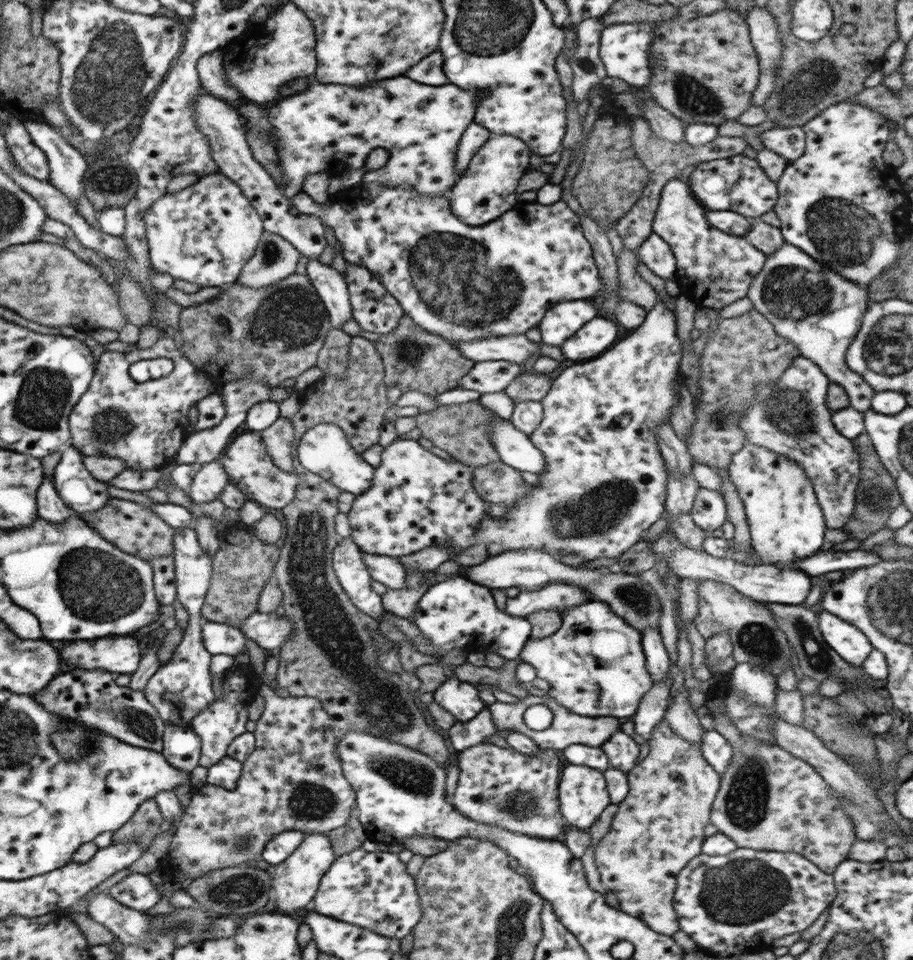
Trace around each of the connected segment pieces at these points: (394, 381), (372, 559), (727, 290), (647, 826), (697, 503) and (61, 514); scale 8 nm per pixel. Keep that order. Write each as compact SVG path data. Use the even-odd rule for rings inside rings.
M407 315L400 318L400 324L392 332L379 335L373 343L383 360L383 383L387 389L397 386L401 391L418 390L433 398L458 387L475 365L450 341L420 328Z
M362 550L361 555L373 580L382 582L388 589L407 588L405 586L407 571L399 561L399 557L370 554Z
M682 177L672 179L662 188L652 231L664 239L674 253L676 259L674 276L688 280L694 280L696 276L694 290L696 296L704 294L704 300L696 298L693 302L719 310L747 296L750 285L754 277L760 274L767 255L751 246L744 237L728 235L714 228L706 220L706 212L708 210L696 200L686 179Z
M665 720L653 729L652 737L649 738L648 755L627 772L628 795L618 805L610 831L596 846L595 865L603 886L618 897L622 912L643 920L654 932L672 937L679 931L678 915L673 907L677 876L701 853L702 843L706 838L704 827L711 823L711 806L720 790L720 779L721 776L704 758L701 749L684 737L674 734Z
M702 484L696 493L689 515L696 526L708 533L720 528L727 520L727 506L724 497L709 485Z
M44 476L38 490L38 513L40 517L53 523L61 523L75 514L54 490L54 476Z

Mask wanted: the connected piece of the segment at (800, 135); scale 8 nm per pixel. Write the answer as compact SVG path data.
M800 126L774 127L759 134L762 144L785 158L788 163L800 158L805 151L805 130Z

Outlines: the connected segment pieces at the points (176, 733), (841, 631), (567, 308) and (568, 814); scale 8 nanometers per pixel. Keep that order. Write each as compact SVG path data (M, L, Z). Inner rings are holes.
M165 726L162 753L173 767L194 773L201 759L201 740L189 726Z
M818 610L817 618L826 644L845 662L861 667L874 650L868 637L859 628L831 612Z
M564 300L552 306L542 318L538 329L541 332L541 342L550 346L561 346L574 336L586 322L599 316L595 301Z
M566 764L561 770L559 781L559 809L562 816L571 828L588 831L592 824L598 820L598 816L604 812L604 808L611 804L603 771L586 766Z

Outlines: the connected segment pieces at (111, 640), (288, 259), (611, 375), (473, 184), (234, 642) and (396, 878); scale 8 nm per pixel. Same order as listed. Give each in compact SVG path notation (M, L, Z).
M127 635L62 642L60 656L66 665L72 665L75 669L102 669L117 675L132 675L143 660L138 643L135 637Z
M264 231L258 250L245 264L236 283L248 285L250 288L268 288L271 284L293 275L301 257L290 242Z
M662 299L656 300L656 307L647 312L644 323L634 332L612 345L608 351L588 361L576 362L575 365L564 369L559 376L552 381L548 394L541 400L543 406L543 419L538 428L529 435L534 447L538 448L545 459L545 469L539 472L540 483L531 485L531 491L519 503L516 503L504 518L493 518L489 514L477 528L475 544L502 544L504 551L512 550L541 550L556 557L564 554L576 554L584 560L596 560L596 558L618 558L631 546L642 539L642 532L648 530L656 520L663 518L665 514L665 502L667 499L668 475L665 471L665 460L658 450L656 427L664 420L670 421L673 406L680 400L679 370L683 357L683 344L676 335L676 318L673 311L667 308Z
M492 134L472 157L456 185L448 192L452 214L468 226L482 226L519 206L516 188L522 176L530 171L530 155L529 148L520 138L509 134Z
M205 619L201 627L203 645L210 655L228 654L236 657L244 653L248 638L239 628Z
M358 848L337 857L321 879L311 903L309 909L314 912L348 924L355 924L388 939L403 939L412 932L412 928L418 924L422 916L415 880L408 874L407 863L401 861L396 853L389 851L367 852Z

